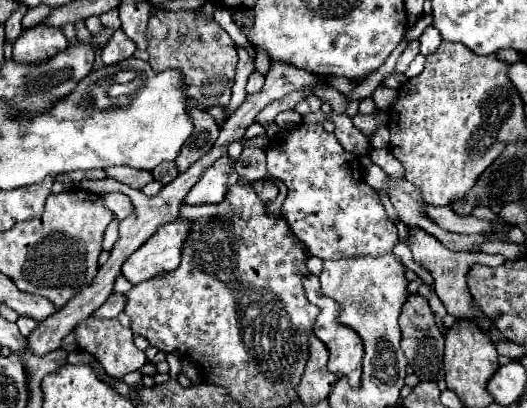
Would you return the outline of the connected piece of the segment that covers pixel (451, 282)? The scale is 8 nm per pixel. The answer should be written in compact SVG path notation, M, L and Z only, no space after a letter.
M412 228L412 244L410 250L414 254L414 260L420 262L434 278L434 292L438 298L444 302L448 314L458 316L458 318L474 318L474 308L472 308L472 296L466 286L466 274L472 268L472 264L488 264L488 266L498 266L506 258L504 256L490 256L490 254L478 254L478 252L452 252L444 244L440 244L434 236L426 234L420 228Z

